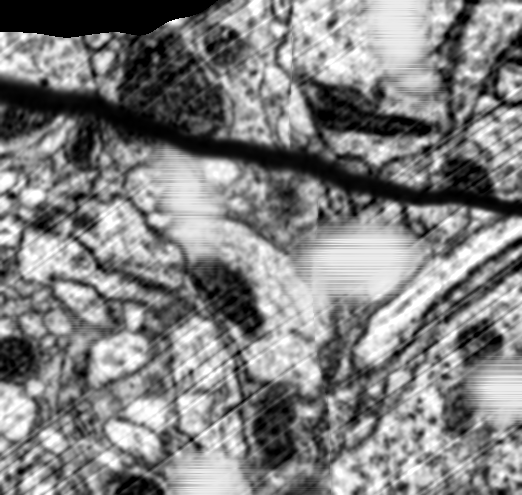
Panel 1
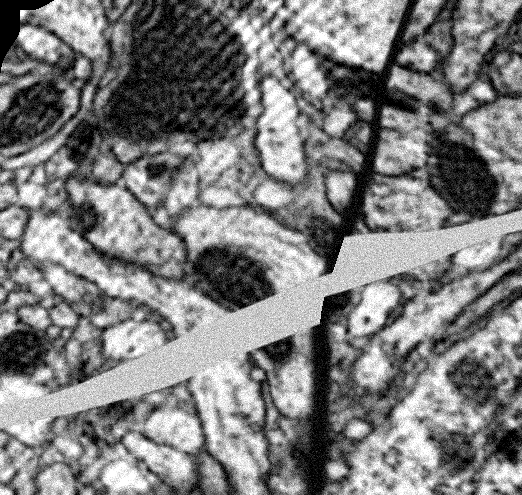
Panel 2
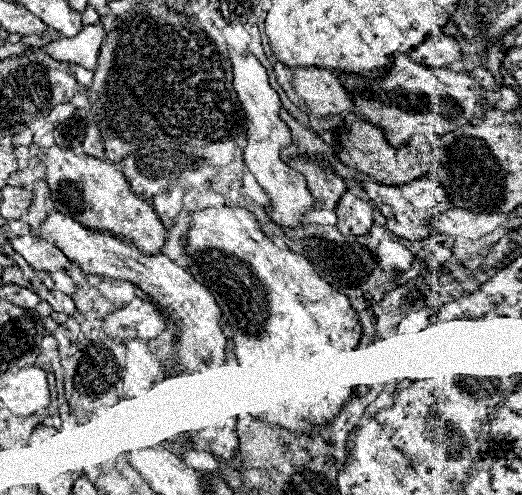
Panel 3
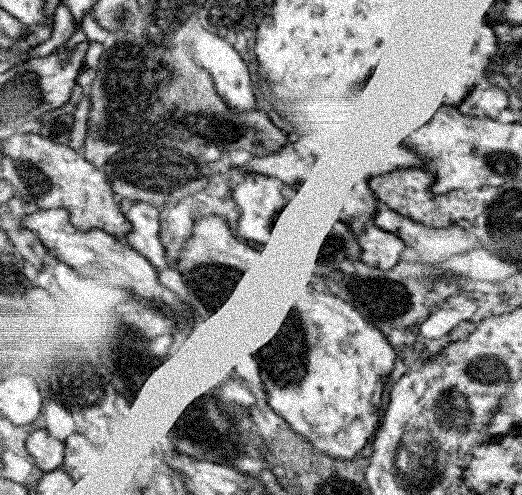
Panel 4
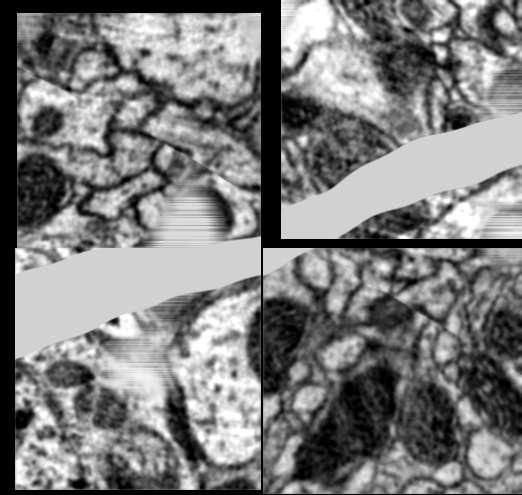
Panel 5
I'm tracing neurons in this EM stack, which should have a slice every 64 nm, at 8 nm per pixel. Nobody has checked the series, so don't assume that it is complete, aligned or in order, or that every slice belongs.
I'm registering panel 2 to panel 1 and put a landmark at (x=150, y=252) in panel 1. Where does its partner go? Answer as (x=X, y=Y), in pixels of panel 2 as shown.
(x=150, y=246)

